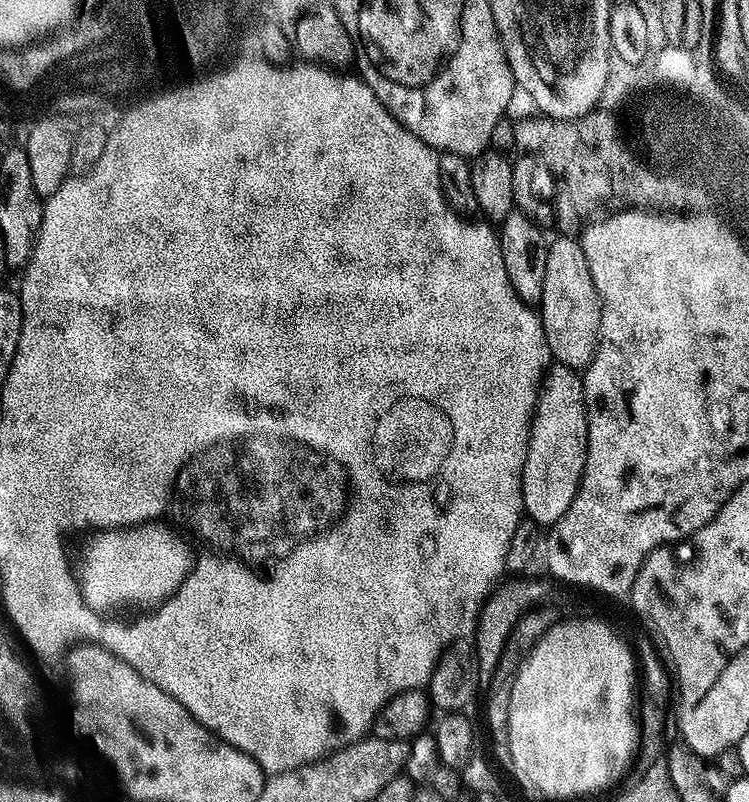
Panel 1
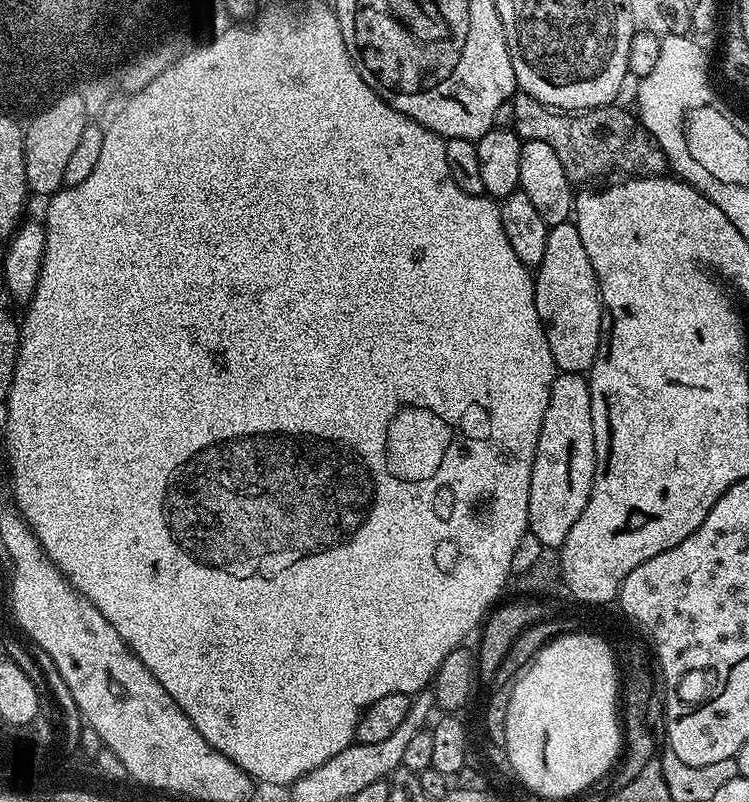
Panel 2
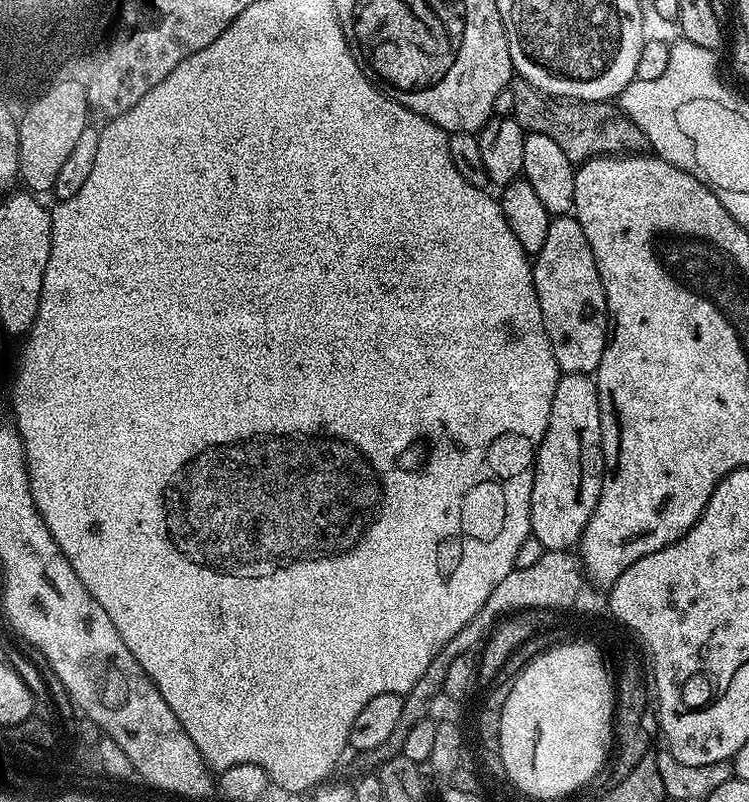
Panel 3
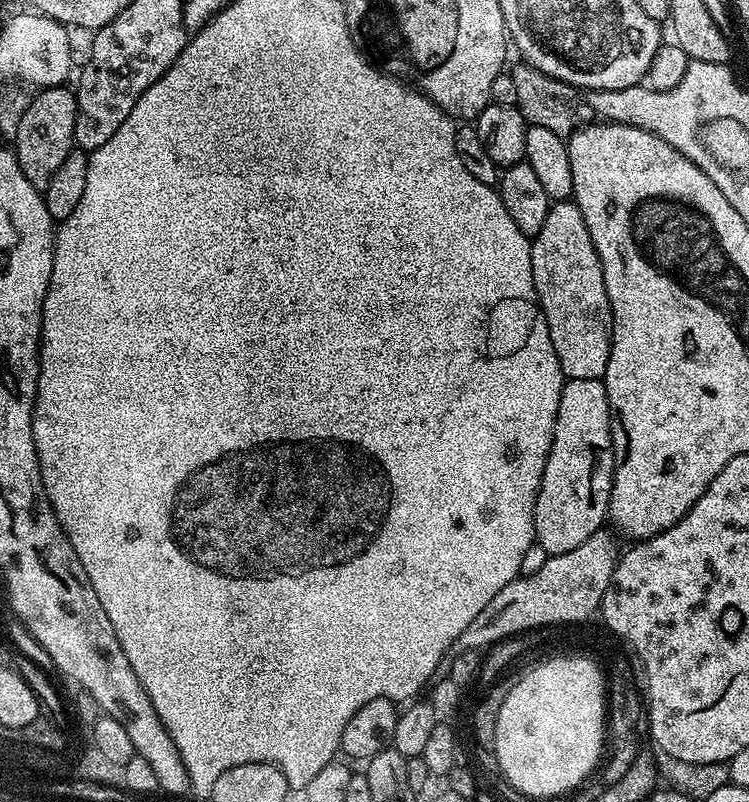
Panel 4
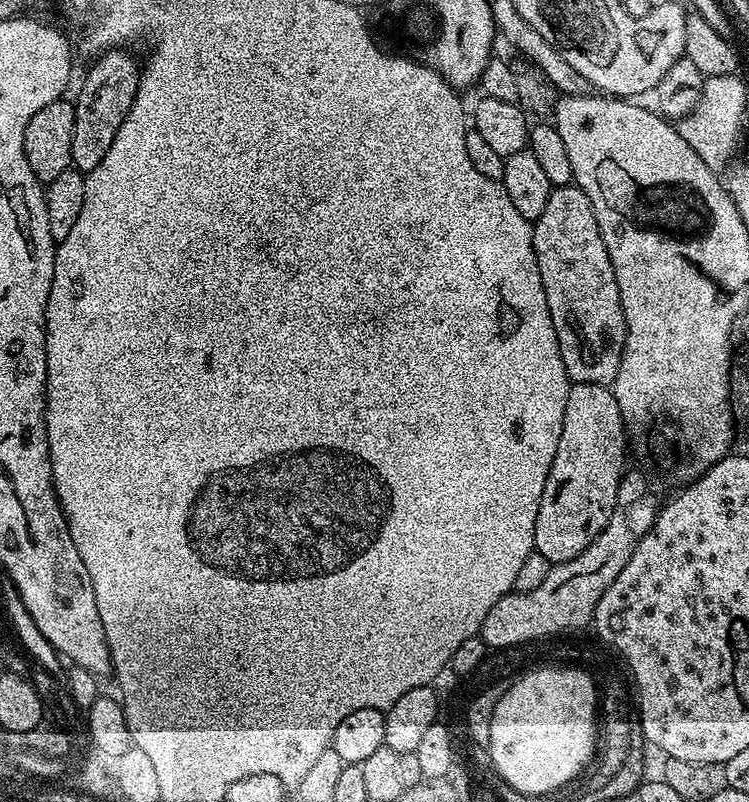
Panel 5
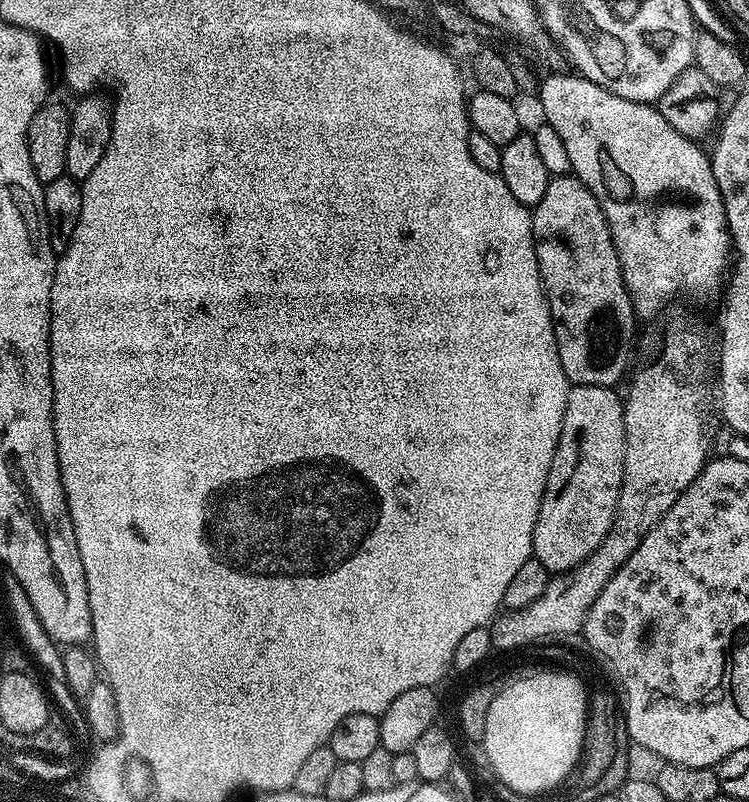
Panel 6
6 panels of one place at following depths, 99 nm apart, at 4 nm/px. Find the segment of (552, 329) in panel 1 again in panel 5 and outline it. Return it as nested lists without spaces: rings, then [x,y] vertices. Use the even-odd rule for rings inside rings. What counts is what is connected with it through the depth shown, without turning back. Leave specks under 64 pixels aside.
[[[575,186],[553,187],[546,202],[546,210],[542,210],[540,217],[533,223],[532,241],[538,274],[542,278],[542,290],[546,294],[546,306],[554,322],[558,350],[562,354],[569,381],[577,384],[611,385],[612,379],[618,374],[628,331],[622,314],[622,302],[618,298],[614,268],[610,266],[610,254],[606,254],[606,246],[598,234],[598,222],[594,222],[590,198],[586,198],[584,191]]]

